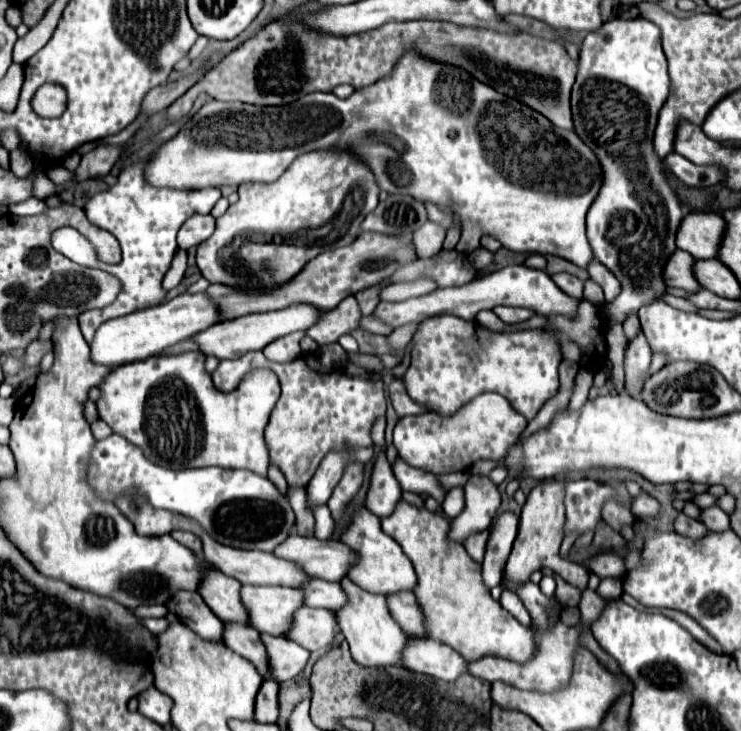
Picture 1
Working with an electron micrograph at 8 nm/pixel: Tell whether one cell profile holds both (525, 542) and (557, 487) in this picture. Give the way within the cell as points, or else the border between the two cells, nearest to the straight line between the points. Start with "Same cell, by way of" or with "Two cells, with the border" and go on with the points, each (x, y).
Same cell, by way of (541, 512)

